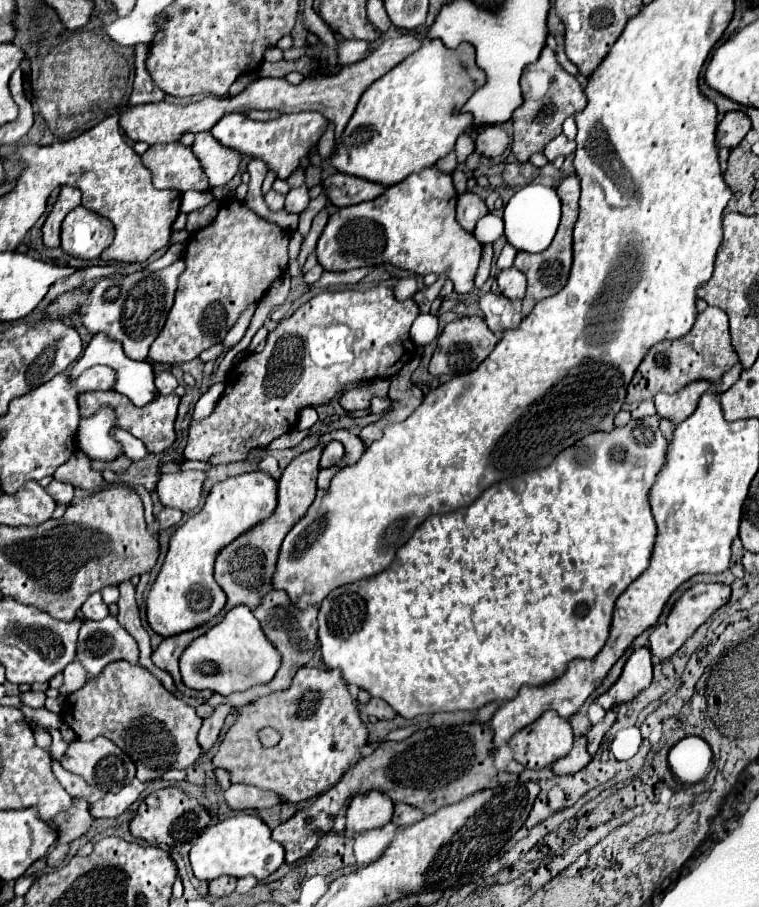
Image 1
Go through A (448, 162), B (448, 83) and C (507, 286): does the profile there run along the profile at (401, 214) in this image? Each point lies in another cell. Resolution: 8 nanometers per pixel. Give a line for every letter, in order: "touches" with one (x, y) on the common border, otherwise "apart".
A: touches (441, 170)
B: touches (409, 175)
C: apart

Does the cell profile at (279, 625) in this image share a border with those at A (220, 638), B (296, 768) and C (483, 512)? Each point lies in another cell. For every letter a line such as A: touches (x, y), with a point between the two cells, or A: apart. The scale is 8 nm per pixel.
A: touches (275, 650)
B: touches (274, 692)
C: touches (317, 626)

